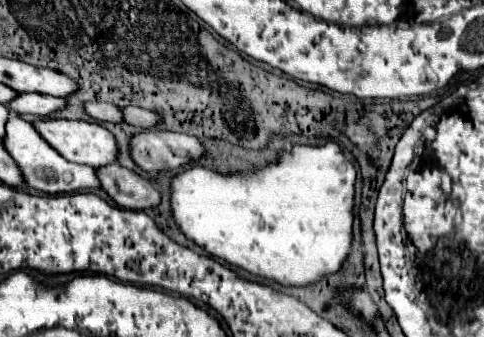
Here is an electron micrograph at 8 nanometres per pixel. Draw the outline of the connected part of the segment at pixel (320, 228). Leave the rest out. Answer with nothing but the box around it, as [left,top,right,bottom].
[171,141,355,287]

